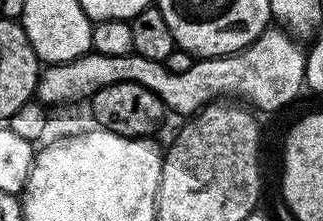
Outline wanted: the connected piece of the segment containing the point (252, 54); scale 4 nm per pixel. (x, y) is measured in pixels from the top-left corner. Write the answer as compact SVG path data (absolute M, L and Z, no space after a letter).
M269 26L249 47L228 56L196 59L189 70L181 73L171 72L161 60L141 58L134 54L106 56L92 50L64 64L47 64L39 73L37 96L48 106L58 106L77 100L90 101L98 92L105 90L105 86L136 84L157 94L168 113L176 112L182 118L190 118L207 105L224 98L246 102L252 109L275 112L293 103L299 91L304 91L307 58L305 48L299 44L302 43L282 27Z

